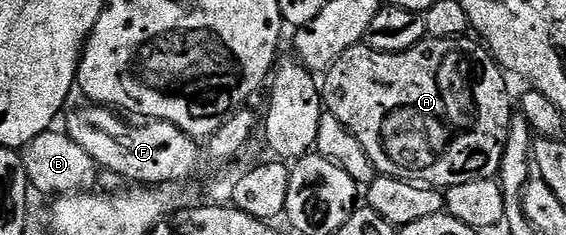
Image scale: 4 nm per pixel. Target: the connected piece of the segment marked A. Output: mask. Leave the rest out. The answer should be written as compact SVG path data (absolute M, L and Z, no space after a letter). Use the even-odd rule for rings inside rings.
M469 36L459 38L430 38L426 37L416 42L410 50L401 50L398 54L384 54L373 50L370 46L358 44L347 52L343 52L331 69L326 70L320 83L323 106L328 113L343 124L363 144L363 152L372 160L378 175L387 178L401 178L404 182L424 184L430 188L448 188L455 184L467 184L467 180L496 179L501 169L501 160L505 151L505 142L509 139L509 124L515 117L515 110L509 107L509 90L505 87L506 75L503 73L493 55L485 49L480 41Z

